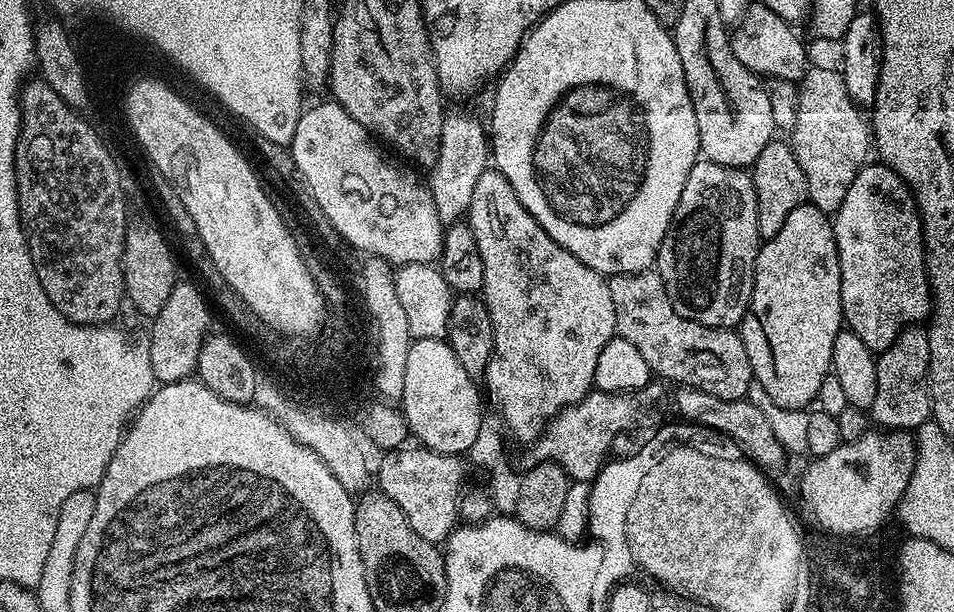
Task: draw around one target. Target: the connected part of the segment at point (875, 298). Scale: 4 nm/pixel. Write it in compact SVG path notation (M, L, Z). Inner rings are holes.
M869 162L858 170L854 182L850 182L850 190L846 190L846 198L842 198L842 206L838 206L838 210L831 217L831 221L834 238L838 246L840 273L842 274L842 314L844 315L844 324L847 331L858 334L858 338L862 338L862 342L866 342L866 346L870 346L872 352L877 354L885 352L894 342L894 338L898 338L898 334L902 334L904 328L923 325L932 314L932 288L928 285L928 271L924 261L924 235L922 234L920 211L916 205L914 194L910 190L908 183L897 172L890 170L890 166L879 162Z

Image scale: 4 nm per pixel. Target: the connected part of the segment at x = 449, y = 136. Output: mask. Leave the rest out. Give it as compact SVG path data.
M445 111L442 138L436 163L430 169L426 183L432 191L438 218L445 226L463 221L468 215L470 198L474 198L474 185L490 168L490 136L486 124L468 112Z

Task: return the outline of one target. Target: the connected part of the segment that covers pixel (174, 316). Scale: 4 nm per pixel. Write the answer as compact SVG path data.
M178 282L166 300L166 306L151 317L152 333L146 336L150 350L150 366L154 370L160 384L173 384L179 380L187 380L198 366L198 356L204 341L210 335L208 323L212 316L208 313L208 304L204 296L192 284Z

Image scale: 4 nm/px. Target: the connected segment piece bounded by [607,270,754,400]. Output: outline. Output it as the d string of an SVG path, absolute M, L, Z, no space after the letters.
M655 270L609 276L607 281L614 301L616 335L626 338L640 351L642 358L646 358L646 366L661 381L697 388L723 400L747 397L754 377L739 331L702 326L690 318L682 318L682 314L673 310L666 286Z

